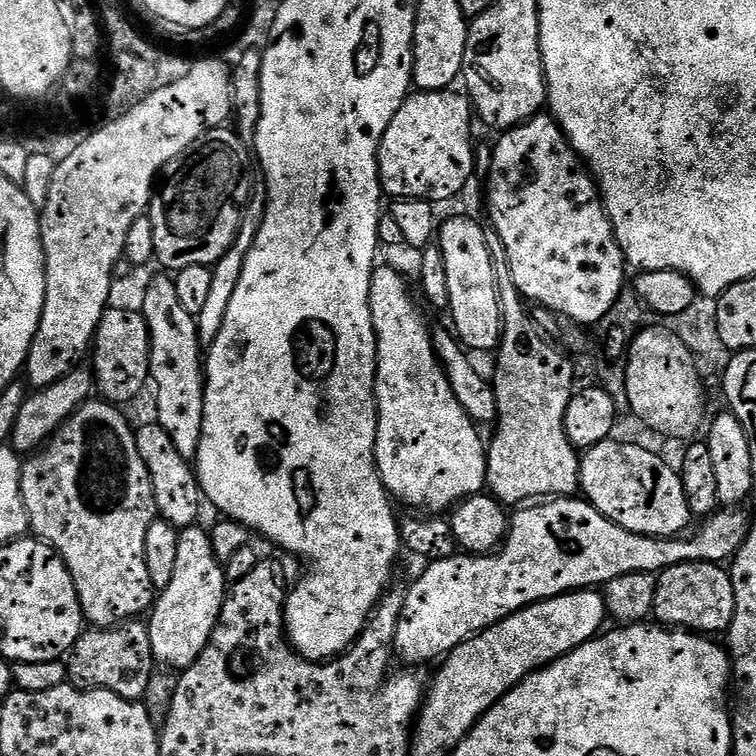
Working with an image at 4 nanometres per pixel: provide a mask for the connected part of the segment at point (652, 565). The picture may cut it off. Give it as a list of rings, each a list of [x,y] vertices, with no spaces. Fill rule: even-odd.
[[[548,498],[543,502],[529,503],[511,513],[508,534],[496,551],[457,554],[427,565],[428,569],[409,586],[408,592],[403,593],[404,605],[394,634],[395,655],[399,659],[401,656],[408,666],[439,661],[462,642],[502,622],[507,616],[513,616],[518,610],[537,604],[539,600],[549,600],[564,592],[592,590],[635,572],[659,574],[675,564],[689,564],[695,560],[704,560],[707,564],[731,561],[748,536],[750,517],[740,511],[744,510],[736,506],[725,507],[707,517],[693,536],[684,534],[679,538],[665,538],[634,534],[610,522],[583,498]]]

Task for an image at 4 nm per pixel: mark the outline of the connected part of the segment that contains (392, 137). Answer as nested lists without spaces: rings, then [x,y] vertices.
[[[445,90],[443,92],[422,92],[413,91],[404,97],[402,106],[398,110],[398,114],[394,114],[394,118],[390,122],[390,126],[386,126],[386,134],[380,143],[380,149],[376,157],[378,158],[378,170],[380,171],[380,186],[385,193],[389,192],[392,198],[411,198],[414,200],[426,200],[429,202],[437,202],[436,200],[452,200],[464,187],[468,184],[468,179],[472,176],[472,168],[477,167],[476,152],[472,148],[472,120],[474,124],[474,109],[471,100],[467,95],[456,93],[456,90]]]

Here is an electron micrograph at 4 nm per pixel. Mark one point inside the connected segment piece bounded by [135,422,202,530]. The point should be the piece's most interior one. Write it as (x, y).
(177, 494)

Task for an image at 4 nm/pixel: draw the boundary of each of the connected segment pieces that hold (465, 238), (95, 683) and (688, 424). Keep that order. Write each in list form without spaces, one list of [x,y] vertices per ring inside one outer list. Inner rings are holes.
[[[452,216],[438,228],[438,246],[442,250],[442,258],[446,258],[446,286],[450,286],[447,311],[452,312],[451,327],[465,349],[473,353],[491,353],[499,345],[500,331],[504,325],[484,229],[483,223],[479,224],[468,216]]]
[[[125,622],[116,625],[114,628],[93,627],[91,630],[81,632],[76,639],[76,645],[72,647],[71,652],[66,657],[66,667],[68,670],[67,683],[73,684],[75,688],[81,688],[87,692],[92,688],[110,690],[127,700],[141,701],[154,673],[154,661],[147,623]]]
[[[668,326],[648,328],[632,341],[626,353],[627,364],[628,377],[624,380],[624,388],[628,391],[628,404],[633,414],[646,427],[664,436],[673,436],[683,442],[691,441],[700,423],[701,428],[705,423],[705,381],[698,374],[690,350],[682,346],[682,338],[678,338],[678,334],[674,334]]]

